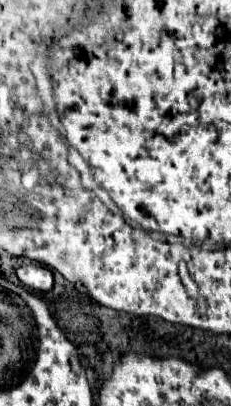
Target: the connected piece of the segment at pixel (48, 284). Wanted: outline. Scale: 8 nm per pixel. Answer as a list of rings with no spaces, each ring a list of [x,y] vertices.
[[[23,265],[17,269],[17,277],[25,287],[29,287],[33,291],[51,291],[53,289],[53,273],[45,267]]]

